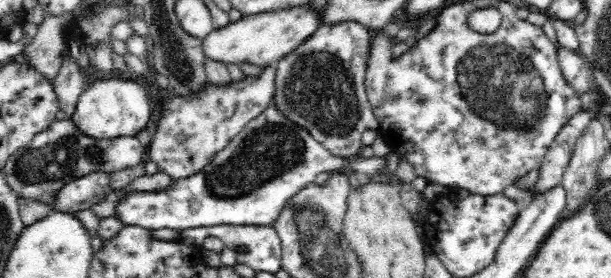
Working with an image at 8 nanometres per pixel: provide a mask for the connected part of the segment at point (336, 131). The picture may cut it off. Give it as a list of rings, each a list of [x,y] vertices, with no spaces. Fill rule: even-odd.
[[[355,20],[322,24],[307,41],[278,62],[274,106],[284,112],[292,122],[305,128],[328,151],[338,157],[359,156],[364,145],[361,141],[362,133],[368,129],[376,131],[379,128],[365,87],[373,32]]]

